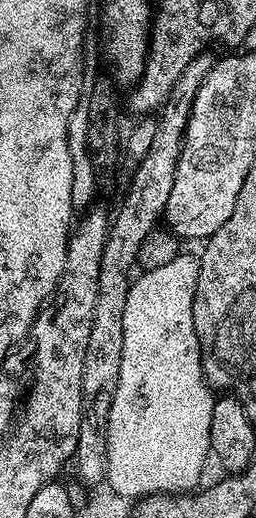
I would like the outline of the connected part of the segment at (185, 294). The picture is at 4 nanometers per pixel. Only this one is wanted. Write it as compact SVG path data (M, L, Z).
M178 254L167 262L151 268L147 274L133 279L128 292L128 305L124 307L124 356L120 360L120 385L116 387L116 400L112 400L112 412L108 412L108 452L106 453L105 485L115 490L122 497L131 500L147 498L149 494L181 494L190 492L199 485L202 473L206 470L206 457L211 457L210 429L212 428L212 408L214 407L215 391L206 381L202 371L200 344L196 336L196 328L192 320L192 304L198 283L199 259L190 254Z

